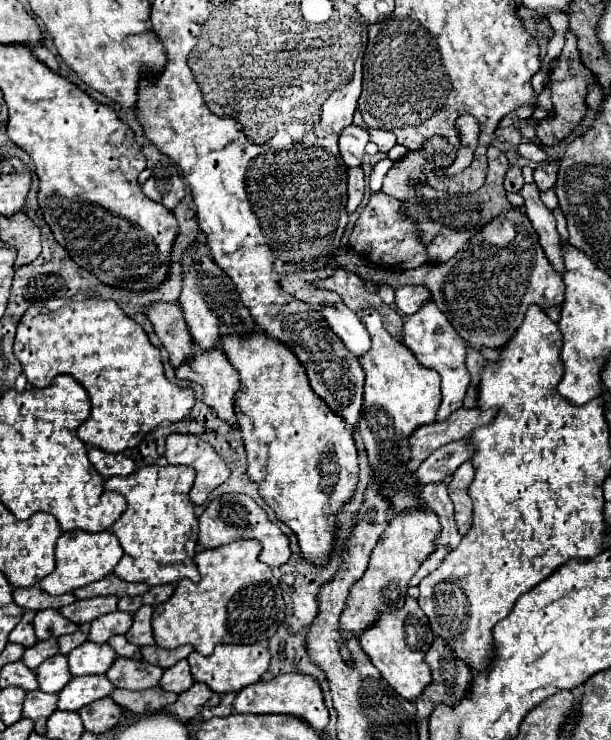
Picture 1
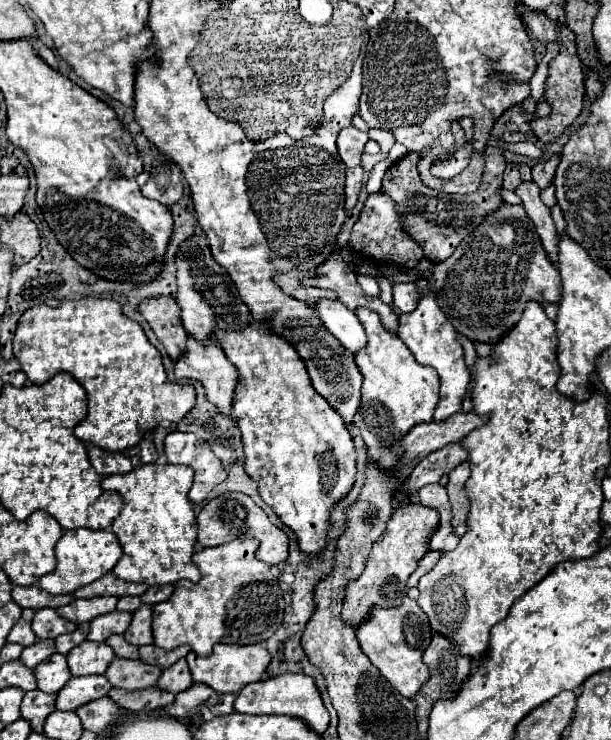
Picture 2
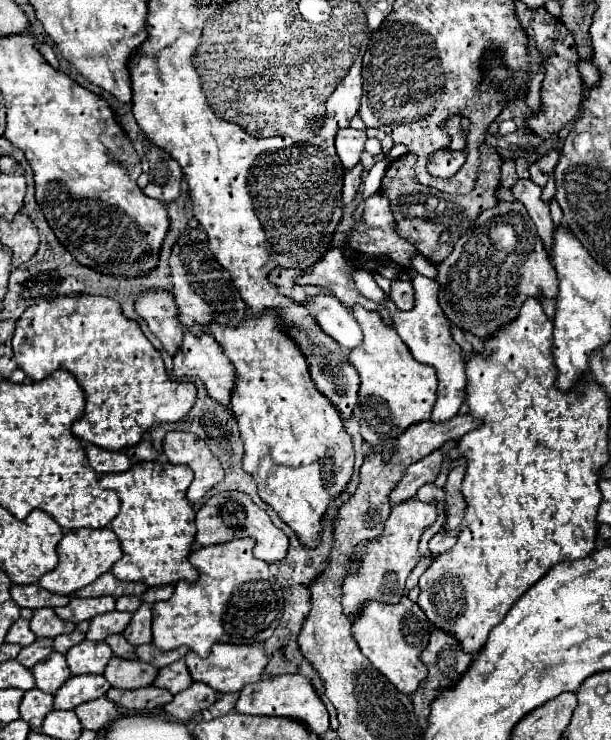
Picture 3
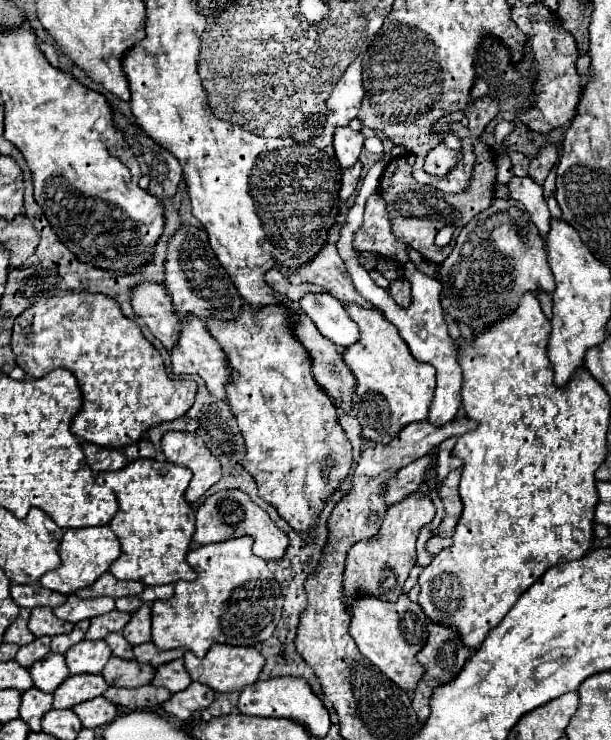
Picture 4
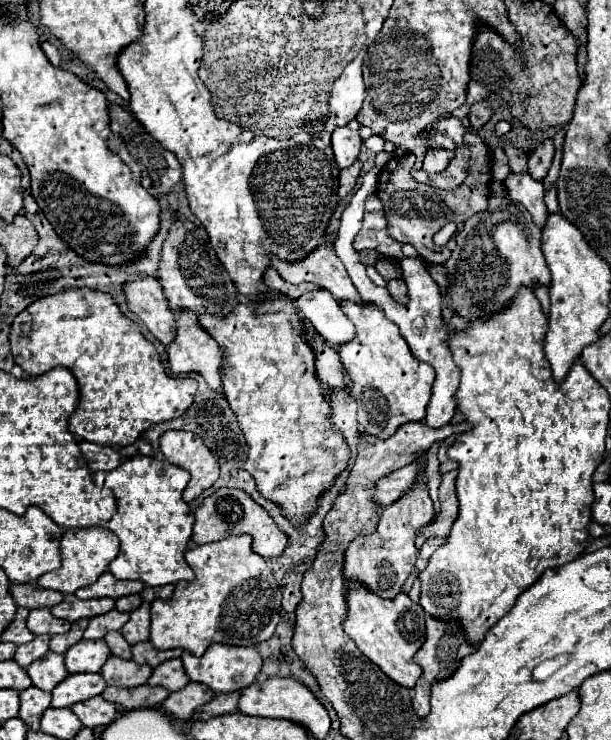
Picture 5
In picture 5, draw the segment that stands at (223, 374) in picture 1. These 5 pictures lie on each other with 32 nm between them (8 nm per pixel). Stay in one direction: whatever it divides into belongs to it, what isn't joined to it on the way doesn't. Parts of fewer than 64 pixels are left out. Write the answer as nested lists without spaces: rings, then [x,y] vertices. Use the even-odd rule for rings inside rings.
[[[176,312],[176,324],[178,324],[178,332],[176,332],[176,340],[166,346],[168,352],[168,362],[170,362],[170,370],[174,374],[188,374],[188,372],[198,372],[202,374],[202,378],[206,380],[208,388],[212,392],[216,392],[218,396],[224,396],[222,390],[222,350],[216,344],[216,340],[204,332],[204,328],[198,322],[198,316],[194,312]]]

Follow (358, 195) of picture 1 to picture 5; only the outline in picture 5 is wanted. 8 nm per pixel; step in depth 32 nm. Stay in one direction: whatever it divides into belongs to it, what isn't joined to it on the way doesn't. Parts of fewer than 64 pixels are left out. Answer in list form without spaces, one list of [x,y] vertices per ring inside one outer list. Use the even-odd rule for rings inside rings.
[[[354,162],[350,168],[344,168],[340,172],[340,190],[338,190],[338,196],[340,198],[346,198],[348,194],[354,192],[356,184],[358,184],[358,176],[360,176],[360,170],[362,170],[362,162]]]

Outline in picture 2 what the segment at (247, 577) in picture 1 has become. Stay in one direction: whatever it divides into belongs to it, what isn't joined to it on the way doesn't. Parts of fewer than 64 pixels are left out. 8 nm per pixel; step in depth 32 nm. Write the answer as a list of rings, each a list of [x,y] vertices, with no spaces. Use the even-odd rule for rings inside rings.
[[[240,538],[196,552],[192,562],[198,566],[202,578],[196,584],[180,580],[170,600],[154,606],[154,644],[164,650],[188,644],[196,654],[208,656],[218,642],[258,644],[268,640],[282,624],[284,598],[270,566],[256,558],[256,550],[258,540]]]

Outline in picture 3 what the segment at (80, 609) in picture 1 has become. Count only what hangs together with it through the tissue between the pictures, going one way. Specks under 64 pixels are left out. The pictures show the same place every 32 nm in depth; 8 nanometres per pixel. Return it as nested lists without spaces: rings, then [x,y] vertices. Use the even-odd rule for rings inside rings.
[[[72,596],[68,606],[56,608],[56,614],[62,620],[70,620],[70,622],[78,624],[84,620],[92,620],[98,614],[112,612],[114,604],[116,604],[116,598],[112,598],[112,596],[100,596],[100,598],[76,598],[76,596]]]

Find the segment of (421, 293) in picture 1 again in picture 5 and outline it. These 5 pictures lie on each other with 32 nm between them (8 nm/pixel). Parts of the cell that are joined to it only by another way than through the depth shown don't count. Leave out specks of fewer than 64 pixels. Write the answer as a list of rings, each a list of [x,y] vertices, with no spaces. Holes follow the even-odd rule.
[[[400,278],[398,280],[390,280],[388,282],[388,292],[398,304],[408,304],[408,288],[406,288],[404,280],[400,280]]]

